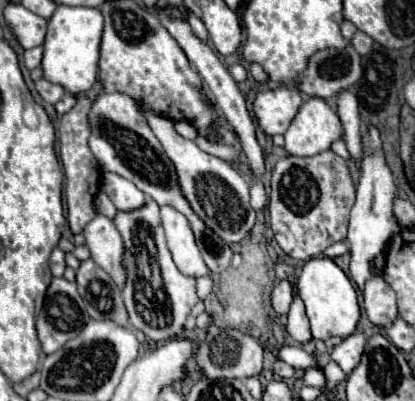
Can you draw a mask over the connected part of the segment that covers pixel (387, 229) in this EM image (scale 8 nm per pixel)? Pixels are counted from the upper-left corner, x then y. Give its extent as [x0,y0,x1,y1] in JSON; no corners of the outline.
[349,125,399,289]

